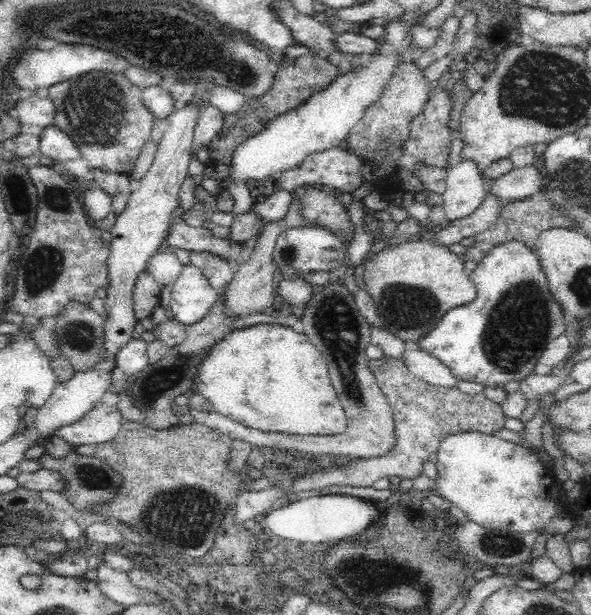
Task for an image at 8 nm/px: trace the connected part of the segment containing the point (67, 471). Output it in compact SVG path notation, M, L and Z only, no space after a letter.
M75 449L67 457L53 457L49 453L44 453L41 457L33 459L33 462L39 468L57 472L59 478L63 480L63 485L61 485L61 489L57 489L57 492L61 493L78 510L83 509L83 507L89 507L89 505L95 505L99 501L109 499L113 495L115 487L121 481L121 476L113 472L105 462L95 457L83 456L77 453Z

